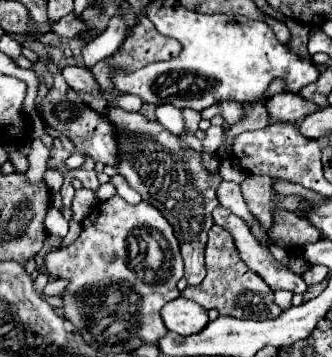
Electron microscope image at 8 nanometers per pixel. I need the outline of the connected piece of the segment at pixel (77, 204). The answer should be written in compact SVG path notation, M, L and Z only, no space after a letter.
M87 188L77 190L73 198L73 206L71 206L71 212L73 212L71 222L81 222L83 218L87 218L93 206L95 206L95 194Z

